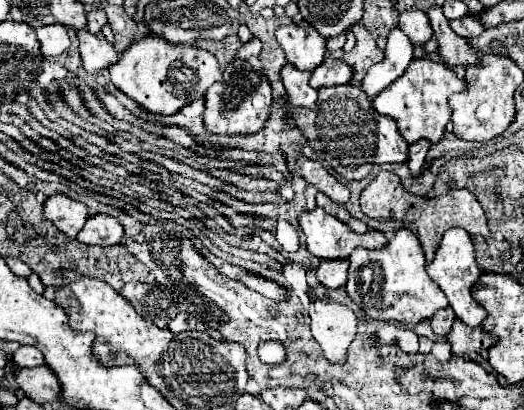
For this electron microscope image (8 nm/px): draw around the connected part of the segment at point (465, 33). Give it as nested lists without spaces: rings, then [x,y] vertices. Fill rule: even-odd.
[[[465,17],[465,19],[457,19],[457,21],[449,21],[449,27],[461,35],[461,37],[477,37],[483,31],[483,25],[479,19],[475,17]]]

